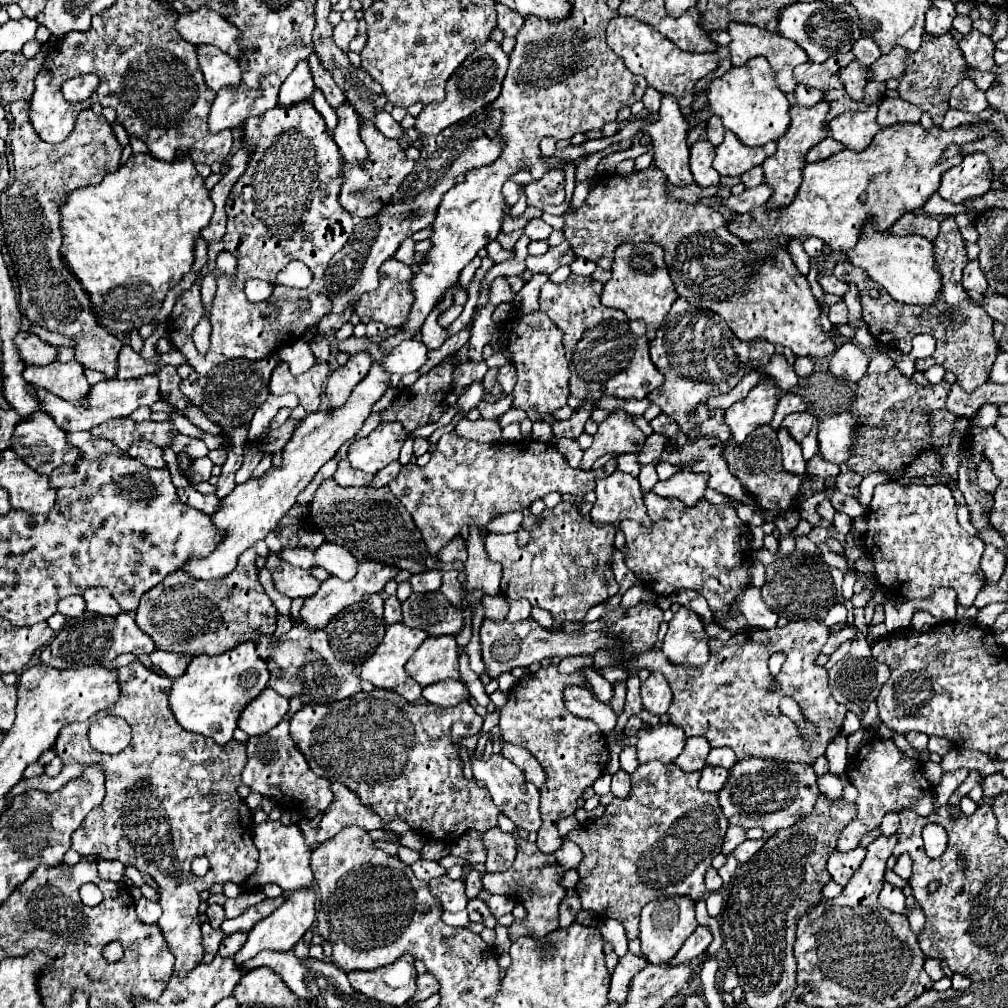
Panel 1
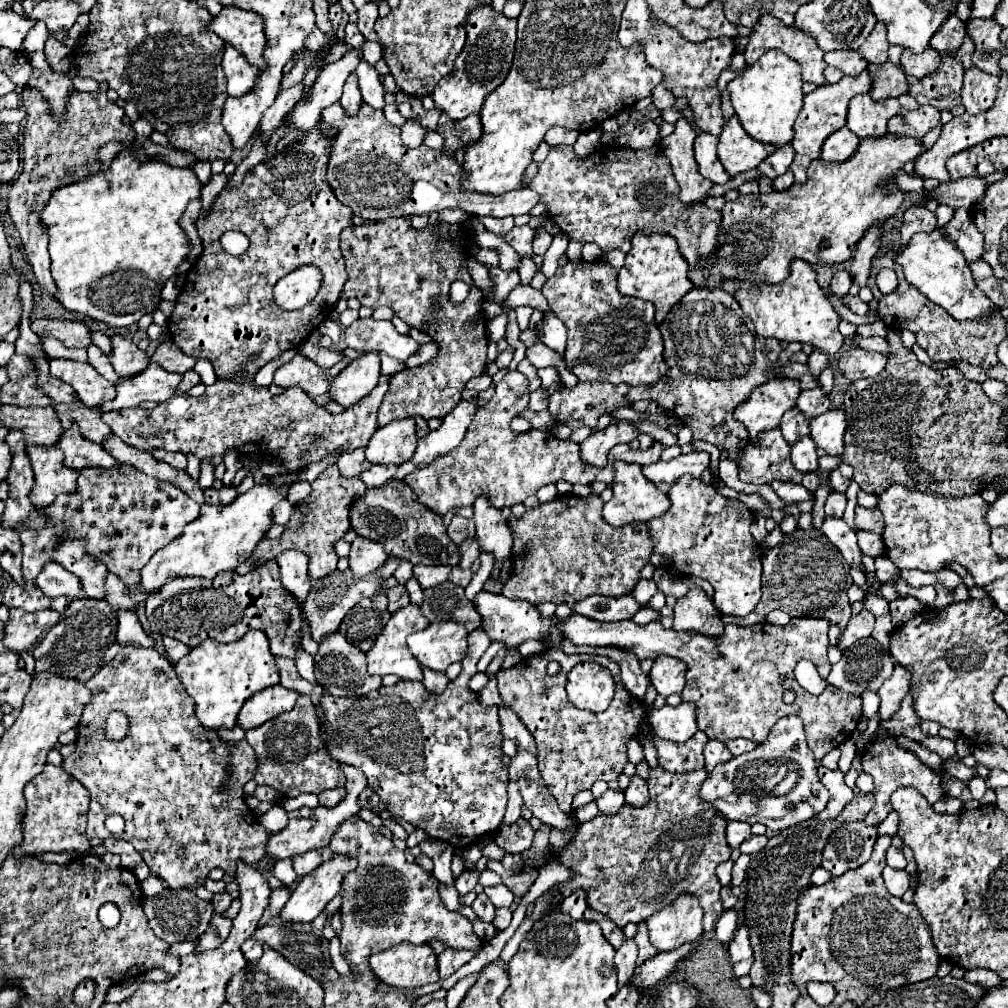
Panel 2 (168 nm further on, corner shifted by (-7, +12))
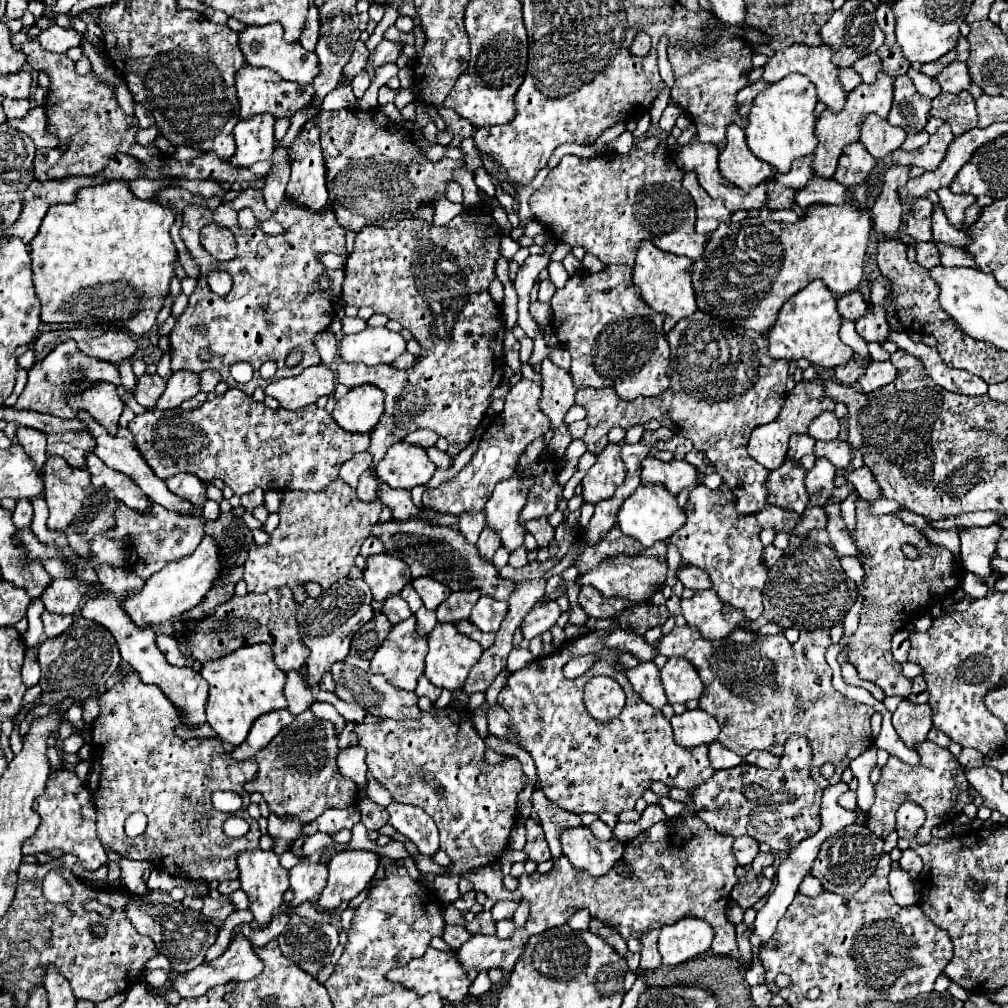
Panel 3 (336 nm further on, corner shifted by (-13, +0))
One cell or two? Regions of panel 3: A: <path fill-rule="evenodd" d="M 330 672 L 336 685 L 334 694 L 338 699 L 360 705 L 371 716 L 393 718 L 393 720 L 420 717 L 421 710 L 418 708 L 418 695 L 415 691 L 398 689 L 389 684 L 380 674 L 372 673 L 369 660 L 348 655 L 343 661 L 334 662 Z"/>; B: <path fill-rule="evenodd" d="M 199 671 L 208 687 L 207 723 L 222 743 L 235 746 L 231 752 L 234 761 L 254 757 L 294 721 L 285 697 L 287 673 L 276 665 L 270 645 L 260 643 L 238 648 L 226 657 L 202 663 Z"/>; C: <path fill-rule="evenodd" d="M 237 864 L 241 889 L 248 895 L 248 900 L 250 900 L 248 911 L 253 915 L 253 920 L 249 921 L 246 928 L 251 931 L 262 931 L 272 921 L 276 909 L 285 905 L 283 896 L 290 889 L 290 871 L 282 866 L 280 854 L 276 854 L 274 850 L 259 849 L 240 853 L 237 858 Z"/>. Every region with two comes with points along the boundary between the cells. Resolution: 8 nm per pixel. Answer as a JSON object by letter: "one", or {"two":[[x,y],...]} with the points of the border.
{"A":"one","B":{"two":[[286,709],[280,708],[262,714],[250,726],[244,740],[235,747]]},"C":"one"}

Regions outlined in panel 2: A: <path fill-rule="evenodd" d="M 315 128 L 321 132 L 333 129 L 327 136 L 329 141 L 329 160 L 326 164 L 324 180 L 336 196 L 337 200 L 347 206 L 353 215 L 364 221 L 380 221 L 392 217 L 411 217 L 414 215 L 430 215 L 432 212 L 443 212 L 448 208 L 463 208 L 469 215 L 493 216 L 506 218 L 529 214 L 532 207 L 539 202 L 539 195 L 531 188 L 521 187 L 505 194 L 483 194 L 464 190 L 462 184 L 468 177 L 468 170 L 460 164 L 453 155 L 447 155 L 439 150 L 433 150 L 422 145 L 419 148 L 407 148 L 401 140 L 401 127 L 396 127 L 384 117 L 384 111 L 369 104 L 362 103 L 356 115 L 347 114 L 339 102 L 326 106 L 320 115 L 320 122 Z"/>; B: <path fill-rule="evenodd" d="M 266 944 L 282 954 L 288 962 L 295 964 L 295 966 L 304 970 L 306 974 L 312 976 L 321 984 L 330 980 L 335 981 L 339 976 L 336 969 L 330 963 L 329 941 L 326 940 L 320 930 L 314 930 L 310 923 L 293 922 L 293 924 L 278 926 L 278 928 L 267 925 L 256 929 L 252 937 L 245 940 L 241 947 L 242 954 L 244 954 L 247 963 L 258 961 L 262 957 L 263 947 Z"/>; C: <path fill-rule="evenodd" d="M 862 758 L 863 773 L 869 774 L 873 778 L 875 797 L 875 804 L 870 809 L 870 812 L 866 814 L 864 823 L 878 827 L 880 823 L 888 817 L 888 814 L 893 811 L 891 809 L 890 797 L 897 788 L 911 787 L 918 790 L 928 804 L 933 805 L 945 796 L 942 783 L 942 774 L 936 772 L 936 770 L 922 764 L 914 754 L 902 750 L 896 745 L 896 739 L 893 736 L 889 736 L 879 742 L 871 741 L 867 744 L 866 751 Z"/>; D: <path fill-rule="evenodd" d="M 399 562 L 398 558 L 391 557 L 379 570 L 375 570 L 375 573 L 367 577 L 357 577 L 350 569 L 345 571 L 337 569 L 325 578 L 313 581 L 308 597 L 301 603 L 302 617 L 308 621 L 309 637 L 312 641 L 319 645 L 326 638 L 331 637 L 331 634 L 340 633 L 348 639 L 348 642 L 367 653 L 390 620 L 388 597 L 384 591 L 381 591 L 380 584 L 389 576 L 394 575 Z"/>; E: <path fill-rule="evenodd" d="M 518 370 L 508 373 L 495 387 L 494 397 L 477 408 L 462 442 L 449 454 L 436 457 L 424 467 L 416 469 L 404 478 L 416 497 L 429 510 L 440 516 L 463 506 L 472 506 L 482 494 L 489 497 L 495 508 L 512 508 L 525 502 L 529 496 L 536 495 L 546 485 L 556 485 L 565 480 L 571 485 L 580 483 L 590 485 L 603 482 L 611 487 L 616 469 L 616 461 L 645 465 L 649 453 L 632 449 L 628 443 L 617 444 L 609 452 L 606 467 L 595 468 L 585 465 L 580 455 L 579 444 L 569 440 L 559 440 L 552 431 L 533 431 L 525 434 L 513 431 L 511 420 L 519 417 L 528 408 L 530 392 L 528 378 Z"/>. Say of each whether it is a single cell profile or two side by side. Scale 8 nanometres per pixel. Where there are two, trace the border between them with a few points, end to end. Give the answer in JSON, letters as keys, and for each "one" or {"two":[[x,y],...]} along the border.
{"A":"one","B":"one","C":"one","D":{"two":[[381,591],[371,596],[363,597],[341,620],[338,632]]},"E":"one"}

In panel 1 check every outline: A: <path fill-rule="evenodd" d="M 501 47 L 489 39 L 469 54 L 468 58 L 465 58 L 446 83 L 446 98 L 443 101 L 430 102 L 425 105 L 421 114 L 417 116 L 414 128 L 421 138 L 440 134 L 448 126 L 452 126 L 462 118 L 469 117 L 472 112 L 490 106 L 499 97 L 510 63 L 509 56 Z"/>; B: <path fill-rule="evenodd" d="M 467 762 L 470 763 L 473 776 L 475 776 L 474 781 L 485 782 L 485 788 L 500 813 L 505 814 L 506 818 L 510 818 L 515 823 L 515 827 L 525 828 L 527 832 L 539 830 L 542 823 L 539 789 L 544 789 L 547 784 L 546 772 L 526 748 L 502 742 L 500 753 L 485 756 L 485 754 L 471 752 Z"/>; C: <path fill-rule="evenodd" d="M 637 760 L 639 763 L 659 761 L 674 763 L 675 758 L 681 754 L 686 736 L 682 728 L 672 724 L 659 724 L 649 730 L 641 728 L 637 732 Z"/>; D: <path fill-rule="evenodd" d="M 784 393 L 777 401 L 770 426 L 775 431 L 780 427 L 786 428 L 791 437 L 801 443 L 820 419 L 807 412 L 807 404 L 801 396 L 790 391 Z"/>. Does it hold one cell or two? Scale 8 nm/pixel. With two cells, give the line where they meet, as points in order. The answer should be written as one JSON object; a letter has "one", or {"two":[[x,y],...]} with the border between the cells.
{"A":"one","B":{"two":[[500,753],[507,757],[524,777],[538,789]]},"C":"one","D":{"two":[[806,411],[790,413],[781,422],[781,426]]}}

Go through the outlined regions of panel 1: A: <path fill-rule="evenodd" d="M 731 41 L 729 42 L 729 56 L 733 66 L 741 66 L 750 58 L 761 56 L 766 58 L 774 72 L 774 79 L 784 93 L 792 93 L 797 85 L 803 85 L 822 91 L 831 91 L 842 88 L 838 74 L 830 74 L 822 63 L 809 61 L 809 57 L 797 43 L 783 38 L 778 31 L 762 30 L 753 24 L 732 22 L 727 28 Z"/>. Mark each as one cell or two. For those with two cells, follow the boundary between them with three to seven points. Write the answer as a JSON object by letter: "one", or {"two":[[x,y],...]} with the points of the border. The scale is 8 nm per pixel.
{"A":{"two":[[808,61],[802,62],[792,71],[792,75],[798,84]]}}

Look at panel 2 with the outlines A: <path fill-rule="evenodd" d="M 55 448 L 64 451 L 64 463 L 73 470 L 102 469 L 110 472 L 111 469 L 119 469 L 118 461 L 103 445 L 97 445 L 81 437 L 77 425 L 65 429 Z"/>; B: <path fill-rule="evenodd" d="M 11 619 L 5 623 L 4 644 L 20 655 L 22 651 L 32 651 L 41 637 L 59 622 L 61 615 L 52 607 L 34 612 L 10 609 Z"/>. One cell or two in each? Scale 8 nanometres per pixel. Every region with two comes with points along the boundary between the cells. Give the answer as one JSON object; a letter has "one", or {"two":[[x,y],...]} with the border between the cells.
{"A":"one","B":"one"}

